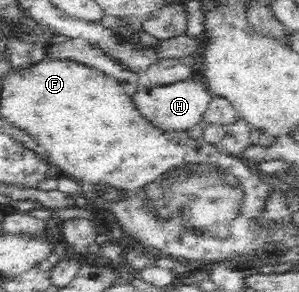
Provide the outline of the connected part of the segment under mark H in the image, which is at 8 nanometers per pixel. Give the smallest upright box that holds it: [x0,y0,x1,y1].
[133,78,213,131]

